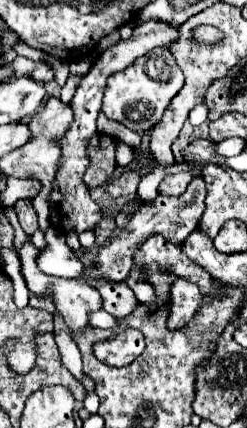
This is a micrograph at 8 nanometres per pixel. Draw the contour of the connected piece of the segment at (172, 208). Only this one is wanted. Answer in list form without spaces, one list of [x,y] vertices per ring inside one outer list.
[[[193,178],[181,196],[171,198],[171,196],[159,194],[151,204],[141,204],[141,208],[123,226],[121,234],[101,248],[99,256],[95,258],[95,264],[85,268],[85,276],[91,278],[91,276],[101,274],[113,282],[123,282],[133,268],[133,250],[137,250],[137,246],[141,246],[153,234],[161,234],[171,244],[181,244],[197,228],[201,220],[201,214],[205,210],[205,194],[207,190],[205,190],[203,178]]]

